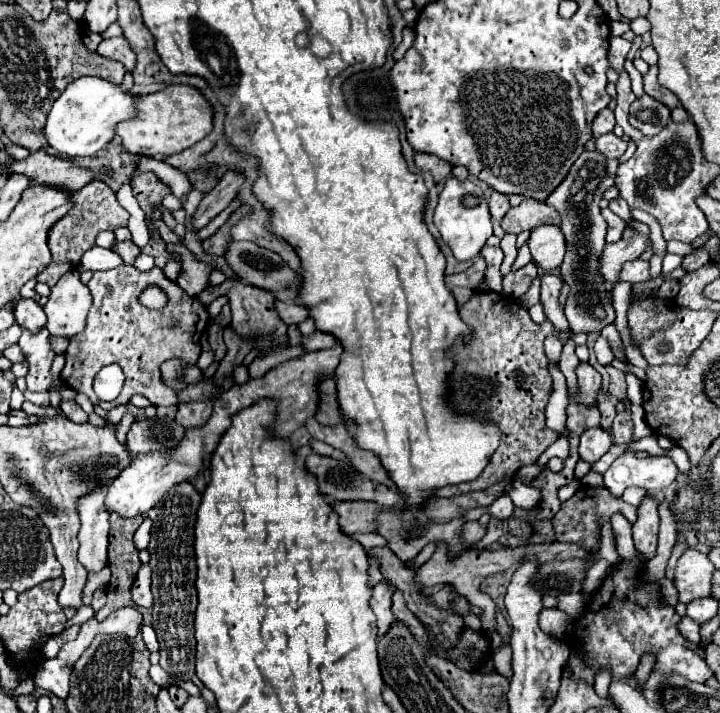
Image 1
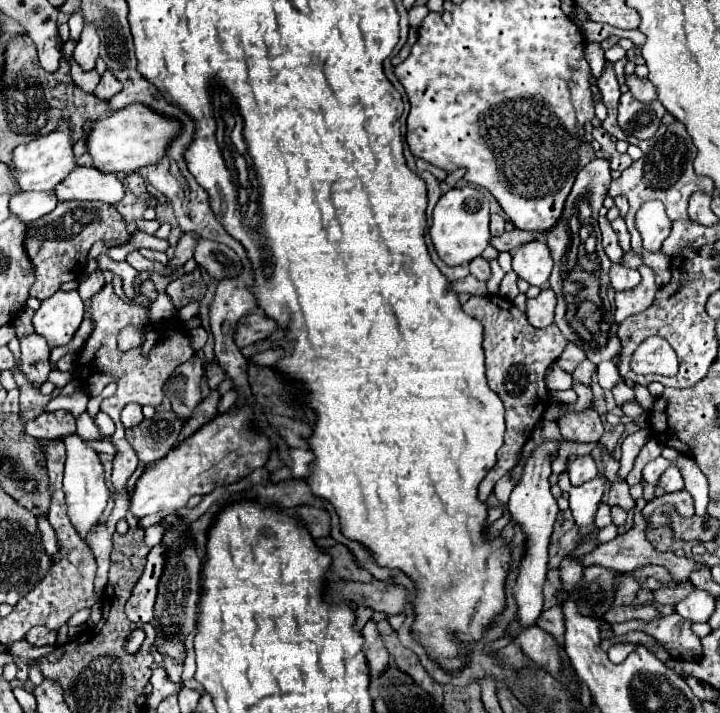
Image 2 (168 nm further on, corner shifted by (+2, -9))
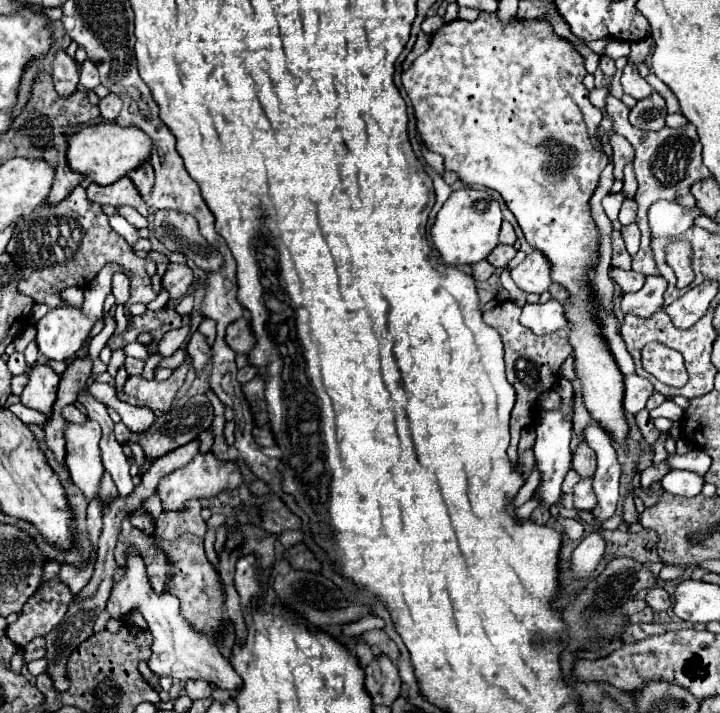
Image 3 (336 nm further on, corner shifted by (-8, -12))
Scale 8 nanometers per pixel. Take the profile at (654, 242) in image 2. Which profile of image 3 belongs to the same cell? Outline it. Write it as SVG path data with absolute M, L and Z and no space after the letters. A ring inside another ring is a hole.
M658 200L648 210L652 238L680 238L692 226L696 216L700 216L698 208L686 210L676 202Z

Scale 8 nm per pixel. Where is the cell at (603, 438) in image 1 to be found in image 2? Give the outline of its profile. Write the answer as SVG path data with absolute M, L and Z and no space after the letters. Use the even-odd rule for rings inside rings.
M586 455L586 457L576 457L576 459L570 463L570 467L568 467L568 477L570 477L572 487L578 487L578 485L594 479L596 473L598 473L596 461L594 461L590 455Z

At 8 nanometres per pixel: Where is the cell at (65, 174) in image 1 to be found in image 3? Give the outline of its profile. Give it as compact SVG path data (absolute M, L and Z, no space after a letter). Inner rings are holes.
M128 176L120 178L114 184L108 184L108 186L100 186L96 182L90 182L88 200L92 200L98 206L132 206L142 216L148 216L148 206L142 200L140 192L136 192L136 186Z

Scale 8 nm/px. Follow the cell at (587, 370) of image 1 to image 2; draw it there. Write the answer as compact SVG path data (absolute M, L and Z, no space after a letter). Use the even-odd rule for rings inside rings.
M594 409L564 415L558 419L558 427L562 439L574 443L596 443L604 433L600 417Z

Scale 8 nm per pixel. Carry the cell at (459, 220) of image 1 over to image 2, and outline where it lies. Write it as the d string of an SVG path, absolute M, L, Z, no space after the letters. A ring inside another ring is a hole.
M454 187L448 193L444 193L436 203L428 233L438 257L446 265L464 265L470 263L488 247L490 241L488 223L490 223L488 199L474 187Z

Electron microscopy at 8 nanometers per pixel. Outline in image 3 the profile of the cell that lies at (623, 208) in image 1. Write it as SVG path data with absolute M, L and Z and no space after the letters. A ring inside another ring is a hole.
M624 200L622 208L620 208L618 220L620 220L622 226L626 226L626 224L630 224L630 222L636 220L636 202L634 200Z

